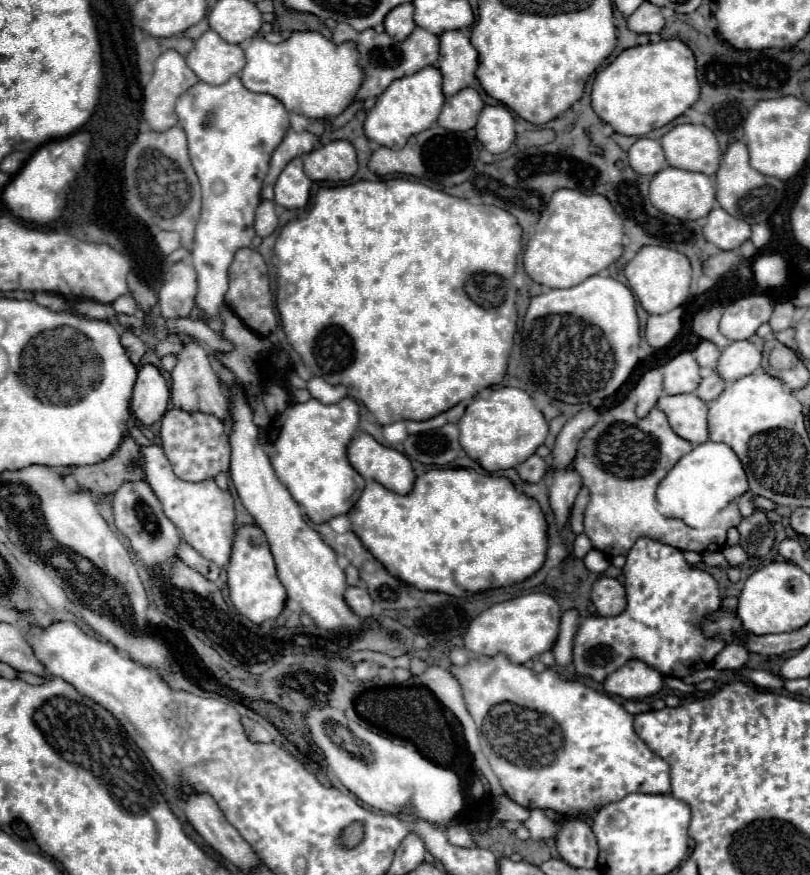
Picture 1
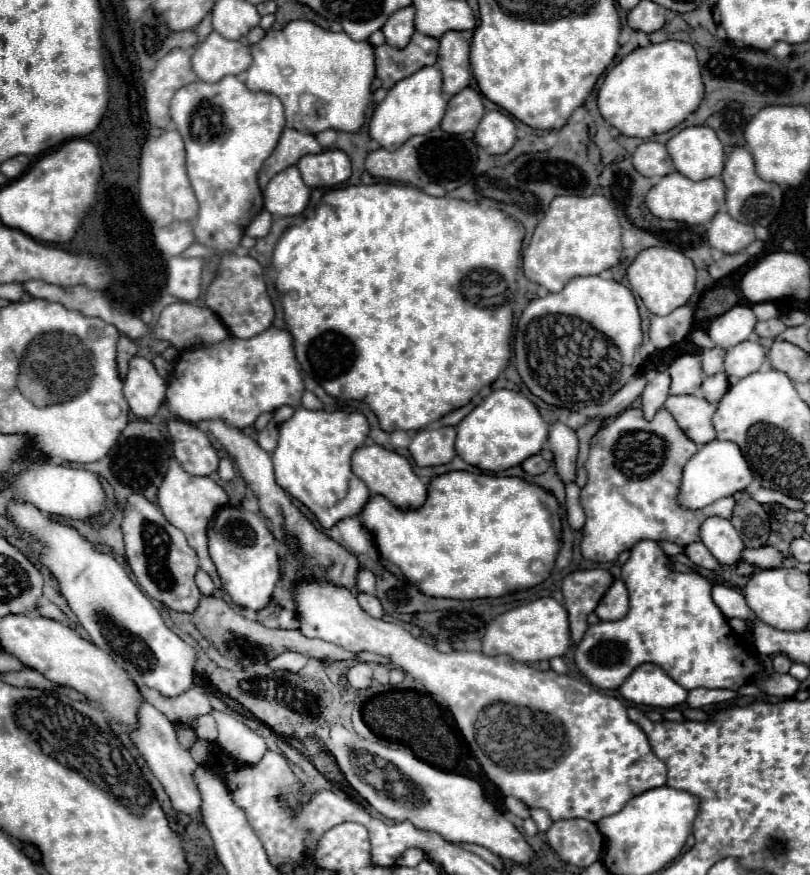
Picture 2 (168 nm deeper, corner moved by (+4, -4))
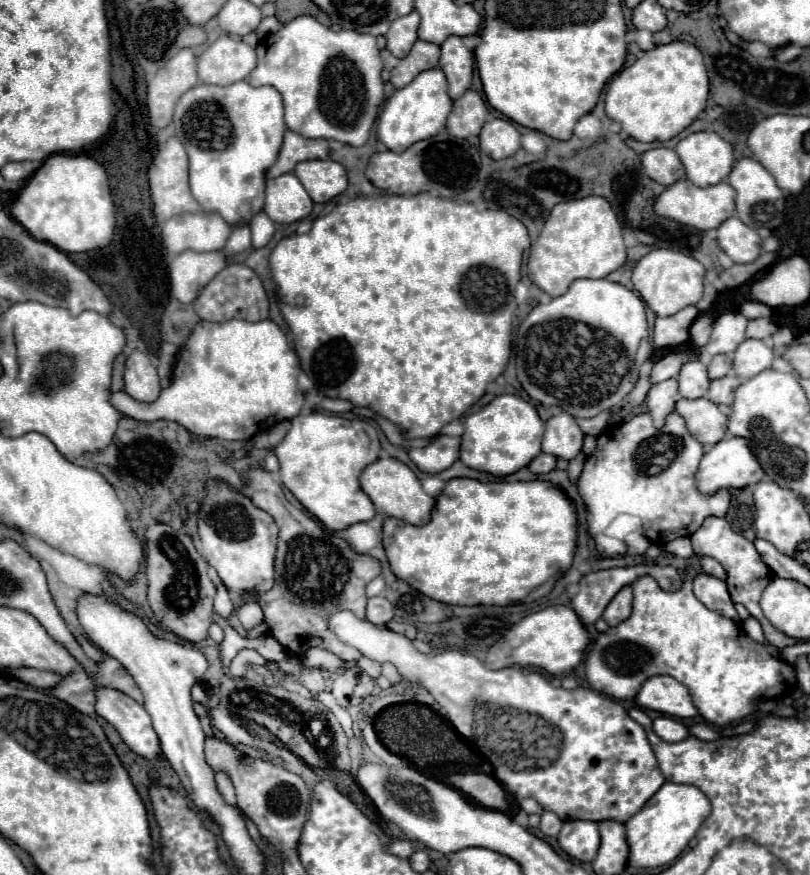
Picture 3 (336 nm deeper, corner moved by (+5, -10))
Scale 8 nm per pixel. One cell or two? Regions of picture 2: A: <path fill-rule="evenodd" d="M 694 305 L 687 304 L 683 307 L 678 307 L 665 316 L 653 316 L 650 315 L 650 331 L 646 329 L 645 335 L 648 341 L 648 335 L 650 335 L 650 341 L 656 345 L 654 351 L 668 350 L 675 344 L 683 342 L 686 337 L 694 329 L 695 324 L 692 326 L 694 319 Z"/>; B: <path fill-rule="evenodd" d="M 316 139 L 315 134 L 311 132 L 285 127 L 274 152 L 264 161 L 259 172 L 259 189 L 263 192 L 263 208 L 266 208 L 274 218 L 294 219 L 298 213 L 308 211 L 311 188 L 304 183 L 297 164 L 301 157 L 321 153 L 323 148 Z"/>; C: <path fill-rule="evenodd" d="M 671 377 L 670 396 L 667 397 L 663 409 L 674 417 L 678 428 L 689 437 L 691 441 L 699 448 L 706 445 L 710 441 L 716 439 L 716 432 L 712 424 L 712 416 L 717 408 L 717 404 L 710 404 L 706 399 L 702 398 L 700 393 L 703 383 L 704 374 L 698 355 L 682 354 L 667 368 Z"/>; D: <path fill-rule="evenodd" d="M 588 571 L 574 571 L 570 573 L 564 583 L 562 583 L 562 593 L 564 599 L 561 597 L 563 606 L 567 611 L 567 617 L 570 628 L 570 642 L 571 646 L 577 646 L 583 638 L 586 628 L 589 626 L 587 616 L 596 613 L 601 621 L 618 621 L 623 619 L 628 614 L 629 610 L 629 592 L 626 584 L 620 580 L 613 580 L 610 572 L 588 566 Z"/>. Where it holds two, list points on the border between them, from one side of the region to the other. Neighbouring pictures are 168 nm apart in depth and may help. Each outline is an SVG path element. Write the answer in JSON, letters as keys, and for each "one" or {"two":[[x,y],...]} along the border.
{"A":"one","B":{"two":[[296,165],[290,165],[278,172],[262,191]]},"C":{"two":[[698,394],[684,395],[670,396]]},"D":{"two":[[613,580],[597,602],[594,611]]}}

